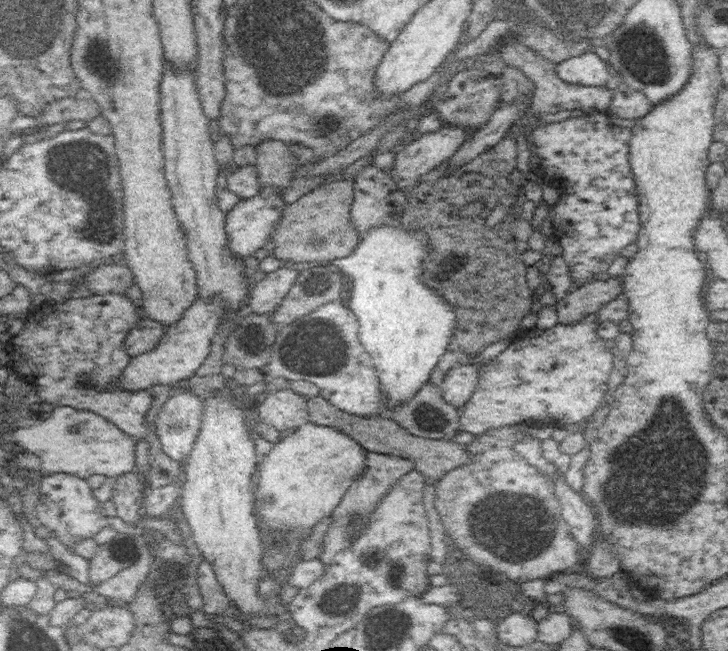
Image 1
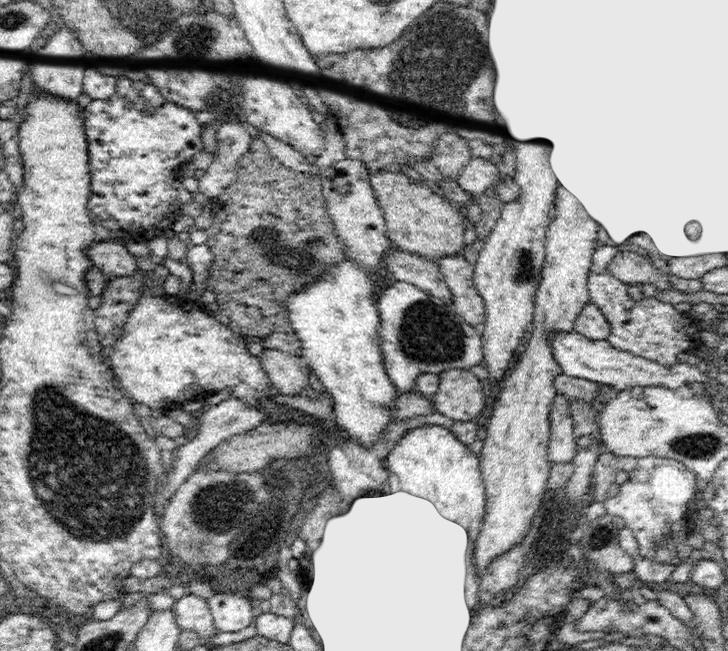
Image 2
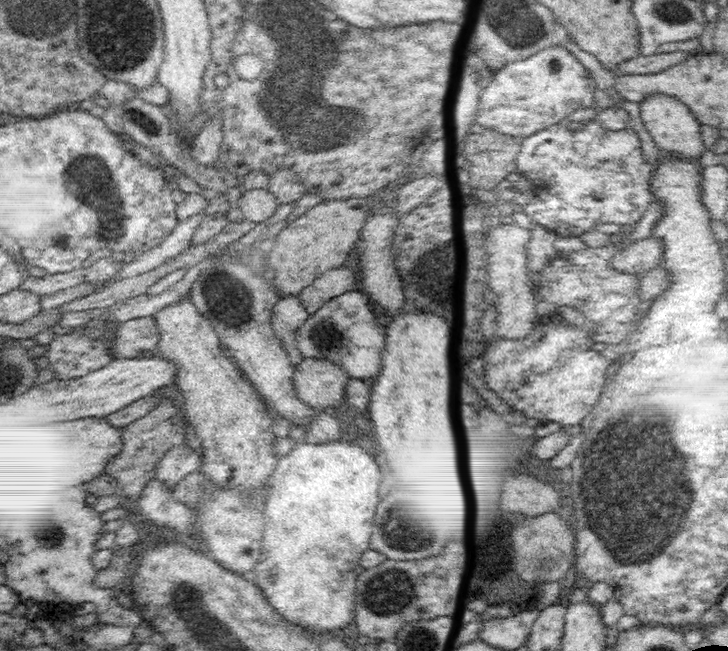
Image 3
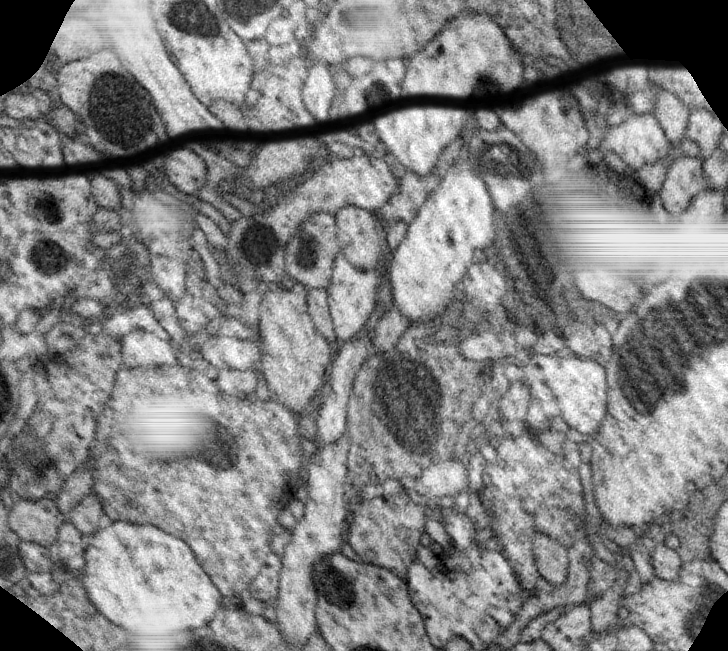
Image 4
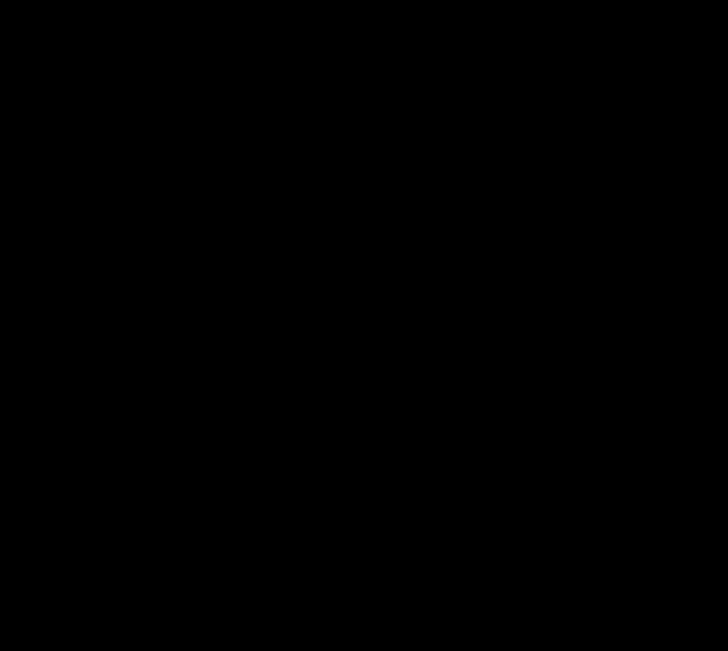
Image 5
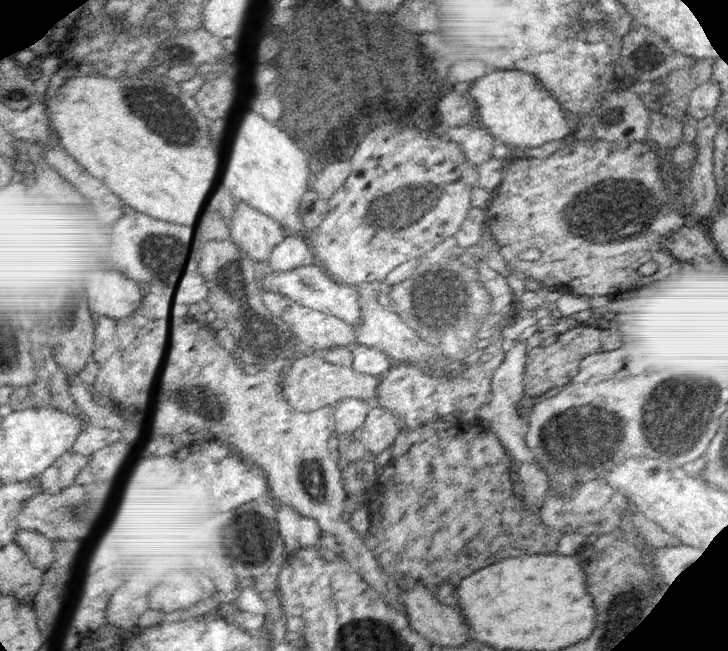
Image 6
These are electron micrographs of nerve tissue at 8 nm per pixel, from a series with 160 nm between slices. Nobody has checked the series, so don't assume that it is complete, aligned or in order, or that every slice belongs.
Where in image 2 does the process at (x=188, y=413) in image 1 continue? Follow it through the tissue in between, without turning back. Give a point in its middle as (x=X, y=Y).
(x=562, y=447)

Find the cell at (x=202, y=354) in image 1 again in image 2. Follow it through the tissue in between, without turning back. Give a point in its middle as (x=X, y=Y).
(x=600, y=361)

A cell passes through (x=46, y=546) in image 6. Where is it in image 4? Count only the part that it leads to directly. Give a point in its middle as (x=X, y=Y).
(x=35, y=104)

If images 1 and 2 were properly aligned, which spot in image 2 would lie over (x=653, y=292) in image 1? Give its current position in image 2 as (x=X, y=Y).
(x=71, y=271)

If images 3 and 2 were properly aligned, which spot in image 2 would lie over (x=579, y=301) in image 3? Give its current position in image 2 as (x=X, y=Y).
(x=142, y=292)

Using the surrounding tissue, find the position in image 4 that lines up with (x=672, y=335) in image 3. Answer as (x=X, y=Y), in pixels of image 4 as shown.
(x=617, y=483)

